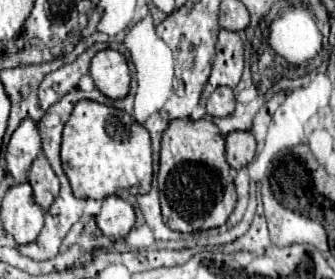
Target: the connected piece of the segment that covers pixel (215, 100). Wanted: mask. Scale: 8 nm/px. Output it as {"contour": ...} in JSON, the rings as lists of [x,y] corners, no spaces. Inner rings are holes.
{"contour":[[[219,86],[207,100],[209,116],[225,118],[225,116],[233,114],[233,110],[235,110],[235,96],[233,96],[233,90],[227,86]]]}

